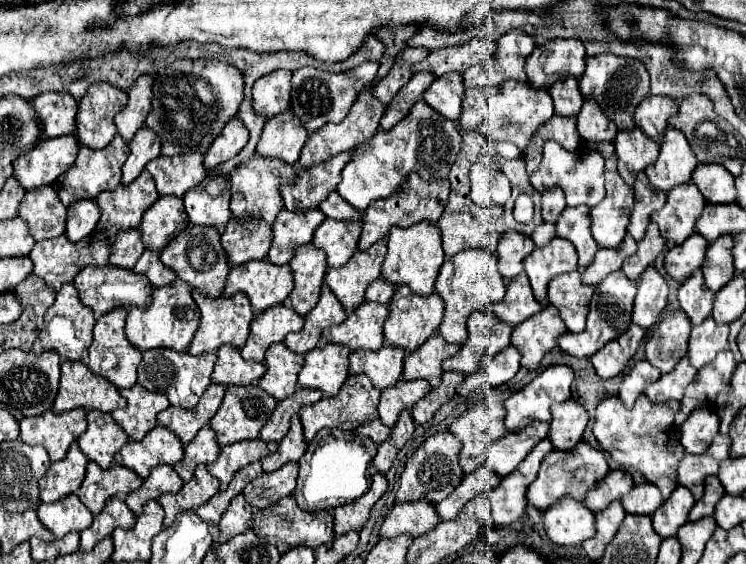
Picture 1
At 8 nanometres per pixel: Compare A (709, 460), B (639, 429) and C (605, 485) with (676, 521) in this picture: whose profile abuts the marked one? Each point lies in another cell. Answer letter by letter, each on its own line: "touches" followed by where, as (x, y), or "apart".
A: touches (688, 490)
B: touches (671, 492)
C: apart

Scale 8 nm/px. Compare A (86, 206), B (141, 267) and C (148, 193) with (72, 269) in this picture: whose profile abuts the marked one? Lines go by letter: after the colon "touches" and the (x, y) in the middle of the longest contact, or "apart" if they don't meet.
A: touches (77, 240)
B: apart
C: touches (100, 239)

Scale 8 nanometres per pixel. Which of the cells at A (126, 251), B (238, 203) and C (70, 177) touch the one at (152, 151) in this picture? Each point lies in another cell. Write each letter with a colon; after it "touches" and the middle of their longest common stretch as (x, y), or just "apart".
A: apart
B: apart
C: touches (124, 163)

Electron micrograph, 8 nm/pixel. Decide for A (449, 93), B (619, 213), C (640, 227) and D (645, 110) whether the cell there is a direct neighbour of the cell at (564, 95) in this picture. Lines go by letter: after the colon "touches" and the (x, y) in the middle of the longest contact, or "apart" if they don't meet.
A: apart
B: apart
C: apart
D: apart

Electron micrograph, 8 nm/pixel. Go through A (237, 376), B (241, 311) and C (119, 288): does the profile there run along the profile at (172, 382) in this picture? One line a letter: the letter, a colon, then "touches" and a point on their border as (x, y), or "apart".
A: touches (213, 367)
B: touches (200, 353)
C: apart

